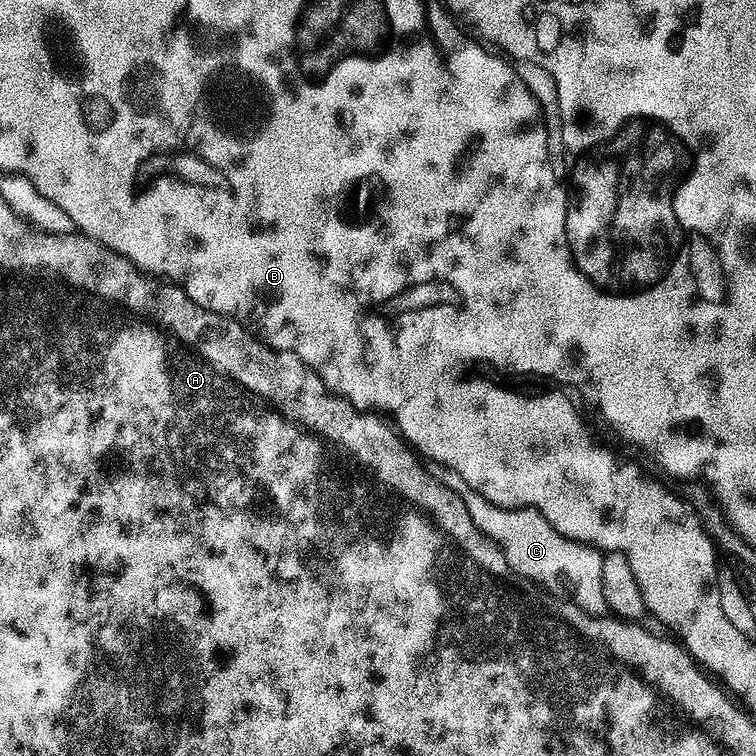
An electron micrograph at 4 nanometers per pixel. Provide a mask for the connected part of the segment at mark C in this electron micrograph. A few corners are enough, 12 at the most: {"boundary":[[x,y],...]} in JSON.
{"boundary":[[454,470],[434,475],[512,571],[592,616],[603,557],[534,508],[494,506]]}

